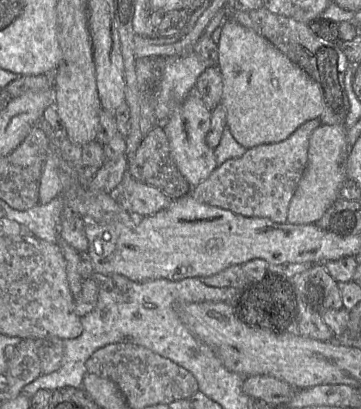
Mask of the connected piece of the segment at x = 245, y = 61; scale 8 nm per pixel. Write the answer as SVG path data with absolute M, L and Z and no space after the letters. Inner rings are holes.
M232 17L220 27L218 67L222 75L221 104L226 110L226 126L246 149L278 143L306 121L319 118L323 96L318 83L292 62L265 37L248 29Z

